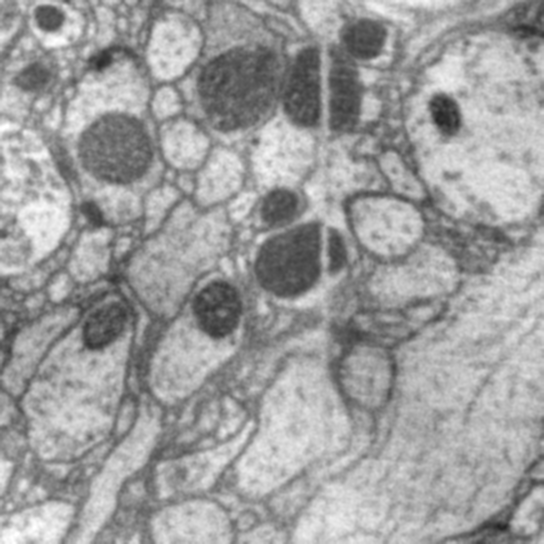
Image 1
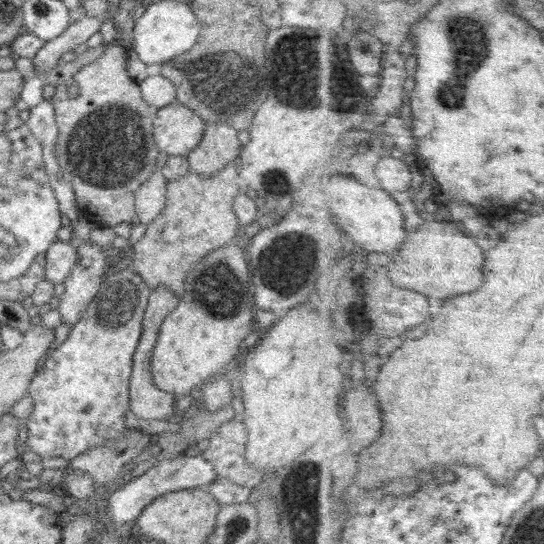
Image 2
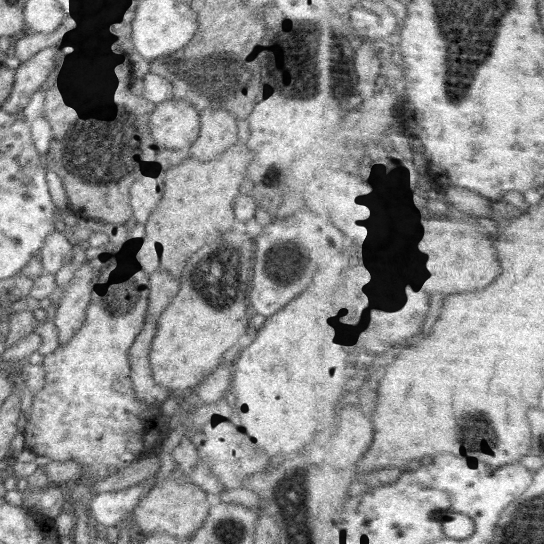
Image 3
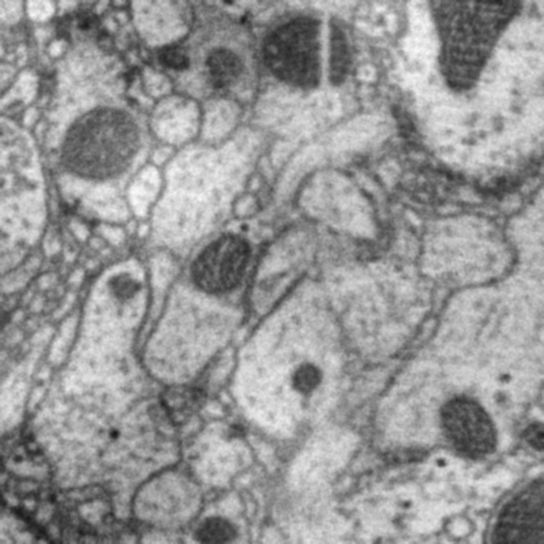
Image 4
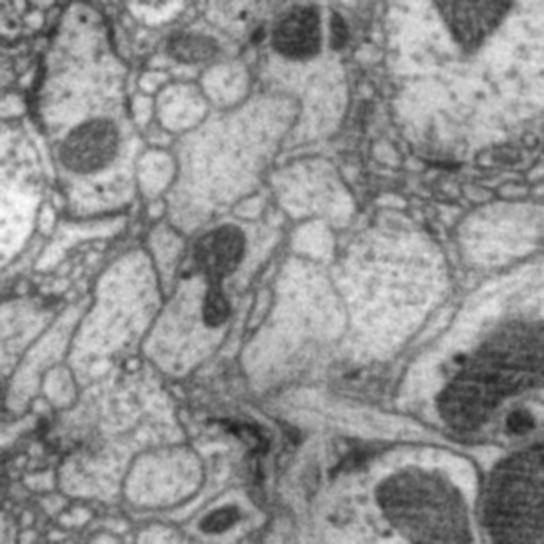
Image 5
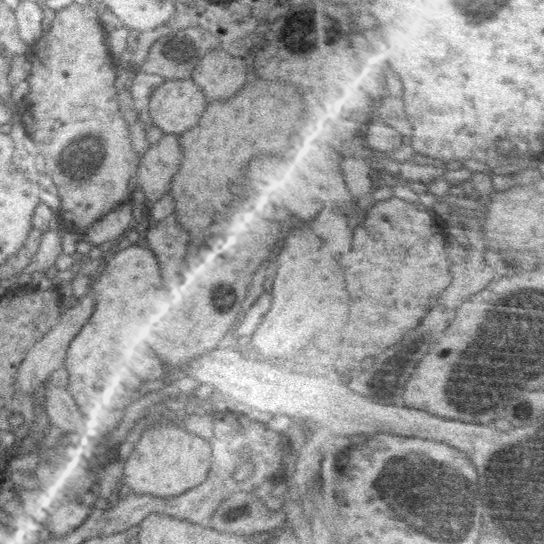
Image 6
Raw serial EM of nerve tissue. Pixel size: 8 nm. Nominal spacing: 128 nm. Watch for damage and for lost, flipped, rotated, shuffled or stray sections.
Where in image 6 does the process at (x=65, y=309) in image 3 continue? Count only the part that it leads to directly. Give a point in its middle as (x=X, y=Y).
(x=62, y=409)

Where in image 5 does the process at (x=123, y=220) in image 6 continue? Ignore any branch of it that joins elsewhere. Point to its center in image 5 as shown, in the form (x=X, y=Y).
(x=70, y=233)

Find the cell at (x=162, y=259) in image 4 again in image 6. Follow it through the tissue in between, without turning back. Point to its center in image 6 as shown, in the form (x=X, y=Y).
(x=169, y=242)

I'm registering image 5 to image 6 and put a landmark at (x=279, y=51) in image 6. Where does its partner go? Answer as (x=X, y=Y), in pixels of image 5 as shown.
(x=284, y=45)

